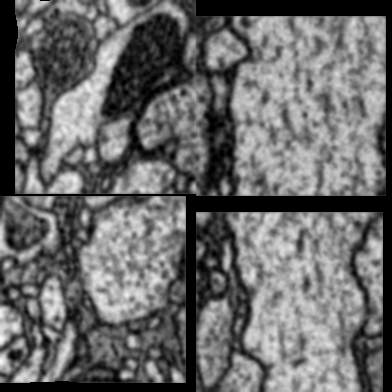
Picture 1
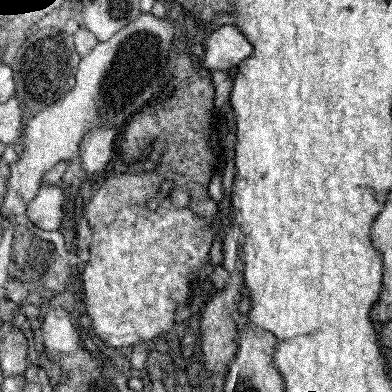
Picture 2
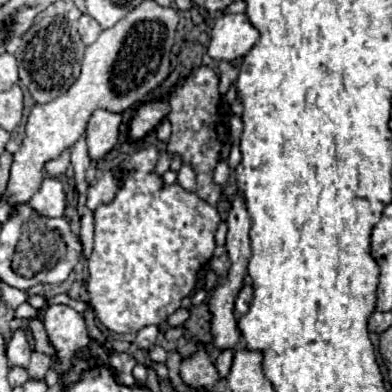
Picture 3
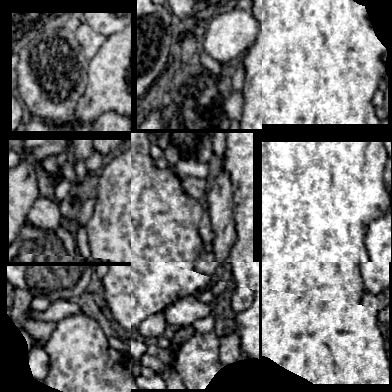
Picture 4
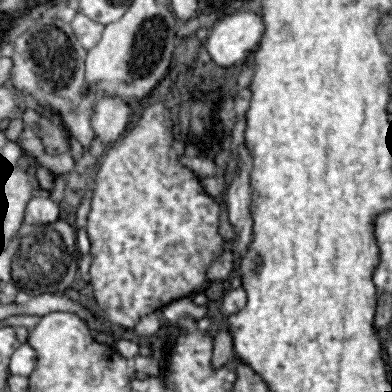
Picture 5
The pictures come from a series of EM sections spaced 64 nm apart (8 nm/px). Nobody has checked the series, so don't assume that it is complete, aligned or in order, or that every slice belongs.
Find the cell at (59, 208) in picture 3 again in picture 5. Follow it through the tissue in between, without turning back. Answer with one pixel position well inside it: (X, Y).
(41, 211)

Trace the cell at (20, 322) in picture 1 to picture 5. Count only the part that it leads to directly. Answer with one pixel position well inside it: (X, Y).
(26, 360)

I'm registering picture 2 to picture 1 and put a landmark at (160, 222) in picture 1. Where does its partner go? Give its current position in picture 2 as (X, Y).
(165, 243)

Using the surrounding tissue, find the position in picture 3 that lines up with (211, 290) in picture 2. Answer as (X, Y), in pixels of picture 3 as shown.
(216, 278)

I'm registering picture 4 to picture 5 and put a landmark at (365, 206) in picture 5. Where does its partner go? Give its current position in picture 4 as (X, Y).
(355, 215)

